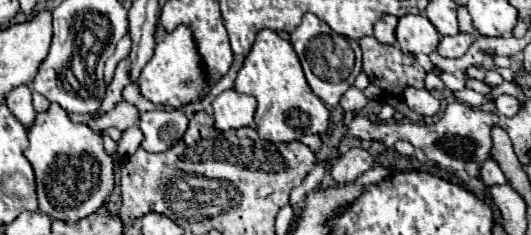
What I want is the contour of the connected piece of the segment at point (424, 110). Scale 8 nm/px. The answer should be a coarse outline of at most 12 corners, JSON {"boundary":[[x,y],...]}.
{"boundary":[[406,88],[404,100],[420,116],[436,116],[440,100],[428,90]]}

